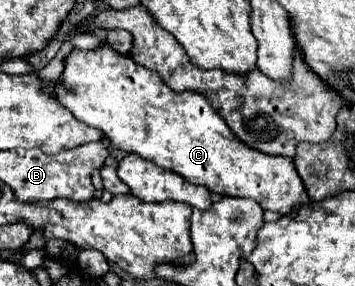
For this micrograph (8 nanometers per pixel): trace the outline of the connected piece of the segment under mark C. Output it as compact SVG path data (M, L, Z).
M102 43L96 49L80 51L72 49L72 53L64 59L64 69L56 85L58 103L64 105L78 121L96 127L104 133L104 137L112 143L112 147L122 149L126 153L138 153L144 159L154 161L156 165L176 171L186 177L190 183L206 185L210 191L232 197L250 197L262 209L276 211L280 215L290 215L304 201L310 203L302 179L296 173L296 167L286 157L272 157L260 151L246 147L240 139L236 139L226 127L224 119L212 109L206 97L194 91L174 91L170 89L158 73L138 65L130 55L118 55L110 49L108 43Z

